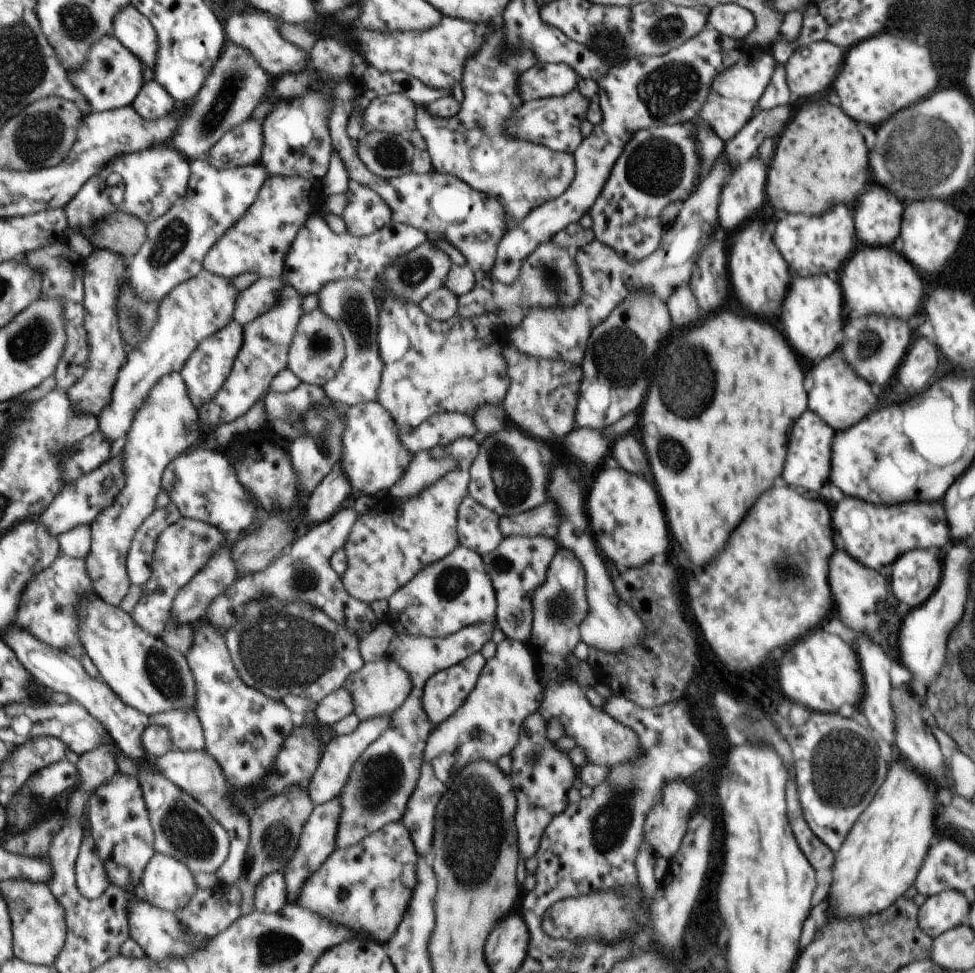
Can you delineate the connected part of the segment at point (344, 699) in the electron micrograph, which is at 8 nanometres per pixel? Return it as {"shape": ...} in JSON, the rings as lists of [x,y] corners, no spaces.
{"shape":[[[341,687],[334,692],[330,692],[326,698],[314,705],[317,722],[325,726],[332,726],[348,715],[353,714],[354,704],[352,694],[348,688]]]}

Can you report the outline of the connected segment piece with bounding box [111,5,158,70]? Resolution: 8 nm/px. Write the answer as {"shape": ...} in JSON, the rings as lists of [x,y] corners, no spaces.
{"shape":[[[126,6],[114,18],[111,34],[153,70],[158,52],[158,38],[154,26],[144,14],[140,14],[134,6]]]}

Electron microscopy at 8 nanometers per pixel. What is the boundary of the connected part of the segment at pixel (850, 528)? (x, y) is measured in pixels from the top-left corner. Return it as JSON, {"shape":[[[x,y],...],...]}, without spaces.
{"shape":[[[856,498],[840,500],[838,508],[832,514],[832,528],[835,548],[844,550],[854,558],[860,566],[879,571],[883,566],[893,564],[900,556],[912,550],[926,550],[926,548],[944,548],[950,540],[950,528],[946,522],[946,512],[941,502],[908,502],[896,506],[874,506],[870,502],[862,502]]]}

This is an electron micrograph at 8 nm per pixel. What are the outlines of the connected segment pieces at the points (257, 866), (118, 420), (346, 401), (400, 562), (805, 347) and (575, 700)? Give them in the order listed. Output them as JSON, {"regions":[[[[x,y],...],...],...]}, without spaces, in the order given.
{"regions":[[[[290,786],[286,794],[276,794],[269,801],[264,800],[253,813],[250,813],[250,840],[241,878],[235,883],[235,886],[241,888],[244,896],[241,908],[245,914],[255,910],[256,892],[261,882],[274,872],[284,872],[294,850],[298,850],[300,832],[312,814],[313,806],[307,790]]],[[[203,269],[197,276],[176,286],[159,304],[158,319],[146,340],[128,352],[128,361],[120,371],[112,401],[97,417],[98,429],[110,444],[130,431],[136,412],[142,408],[156,382],[170,372],[182,370],[182,366],[196,350],[196,346],[222,330],[233,321],[234,306],[239,291],[224,276],[216,276]]],[[[344,278],[344,280],[336,280],[336,282],[328,282],[318,292],[318,307],[326,316],[330,316],[336,324],[342,338],[344,338],[345,358],[342,366],[334,379],[323,390],[326,396],[333,402],[342,402],[347,407],[356,405],[364,405],[368,402],[377,401],[377,393],[382,377],[382,360],[378,354],[378,306],[376,305],[376,298],[372,294],[372,289],[368,287],[362,280],[358,278]]],[[[456,438],[448,446],[436,446],[429,451],[432,459],[454,458],[456,468],[436,482],[428,484],[418,496],[400,500],[386,493],[386,510],[368,511],[359,514],[346,545],[346,573],[342,584],[350,596],[370,605],[372,602],[390,599],[390,596],[405,586],[422,568],[438,562],[459,546],[456,522],[458,506],[469,494],[470,468],[479,452],[479,438]]],[[[812,276],[812,278],[794,278],[790,280],[790,286],[786,288],[786,296],[782,302],[782,324],[784,334],[794,346],[796,354],[814,360],[814,358],[826,358],[839,347],[842,334],[842,291],[839,281],[832,282],[828,276]]],[[[559,548],[554,556],[554,560],[550,564],[546,582],[542,586],[538,586],[532,594],[532,614],[534,622],[530,636],[524,641],[528,653],[532,660],[537,665],[536,670],[539,674],[539,679],[544,688],[544,702],[538,712],[546,720],[546,718],[558,718],[562,722],[562,726],[566,728],[566,734],[570,734],[572,738],[576,738],[576,742],[586,750],[590,762],[594,764],[604,764],[604,766],[614,766],[618,762],[632,762],[634,758],[640,756],[640,746],[638,746],[638,736],[620,722],[614,721],[614,718],[608,716],[601,708],[594,708],[588,698],[586,691],[580,690],[578,684],[574,680],[568,678],[569,666],[573,660],[572,650],[576,649],[580,642],[580,624],[588,614],[588,600],[586,600],[586,576],[584,576],[584,568],[580,564],[580,560],[570,552]]]]}

